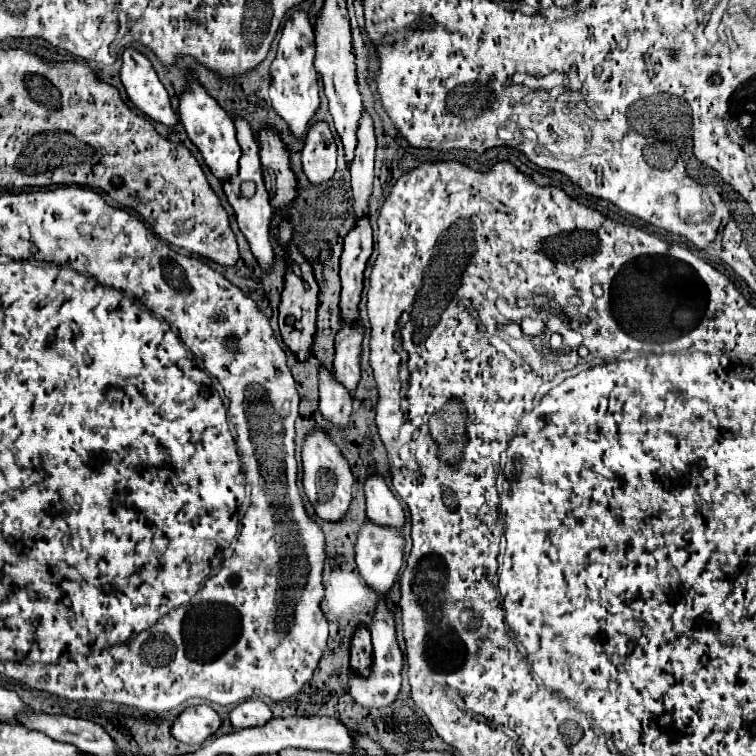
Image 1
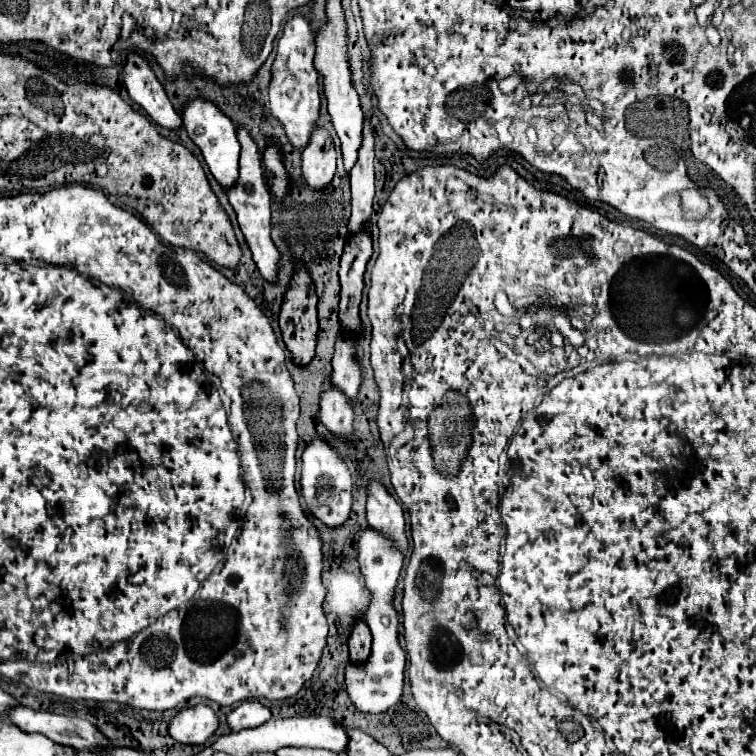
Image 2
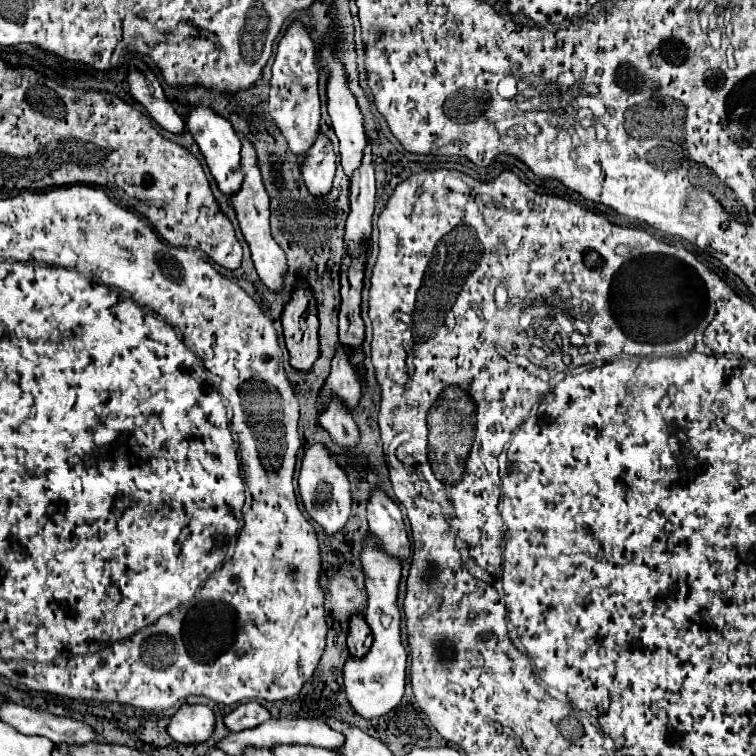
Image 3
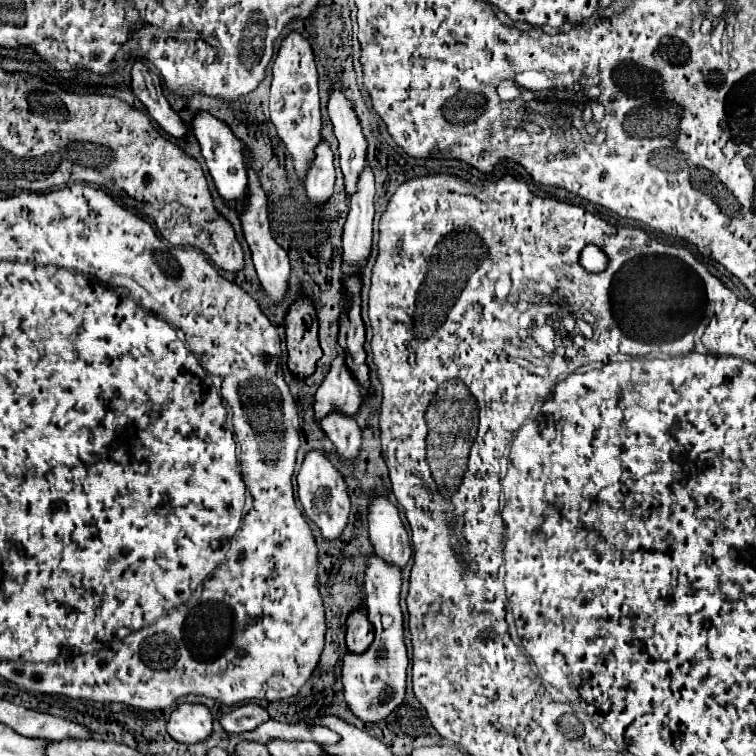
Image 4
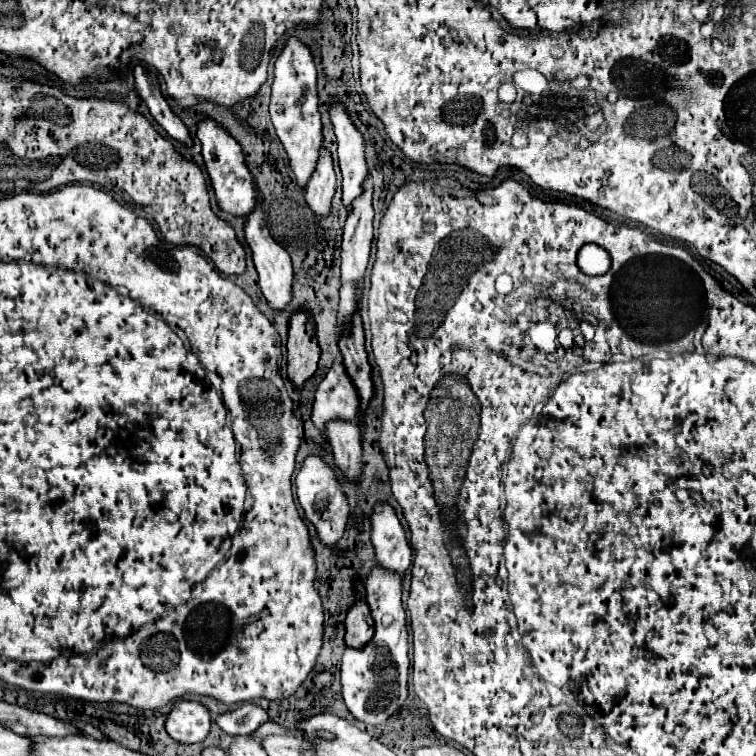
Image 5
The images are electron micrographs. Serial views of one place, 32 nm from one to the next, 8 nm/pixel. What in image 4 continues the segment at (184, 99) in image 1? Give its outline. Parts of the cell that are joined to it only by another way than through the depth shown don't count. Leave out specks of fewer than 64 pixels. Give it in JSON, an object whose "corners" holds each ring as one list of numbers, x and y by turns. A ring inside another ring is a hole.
{"corners":[[198,112,194,122,192,122,192,128,194,128,194,136,200,142,202,156,206,160,208,172,210,172,214,184,216,184,218,196,222,198,226,208,240,212,242,206,248,206,248,172,246,172,246,166,244,166,242,142,232,134,232,130,224,122,216,120,208,112]]}

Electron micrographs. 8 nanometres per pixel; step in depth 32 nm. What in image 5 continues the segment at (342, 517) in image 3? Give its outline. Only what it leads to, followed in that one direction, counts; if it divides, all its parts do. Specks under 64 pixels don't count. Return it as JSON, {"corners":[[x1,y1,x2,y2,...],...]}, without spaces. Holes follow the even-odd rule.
{"corners":[[308,456,296,476,296,496,298,502,304,510,304,516,308,522,314,524,316,532,318,532,318,540,324,546,334,546,346,528,346,520,348,520,348,502,346,496,342,492,342,486,334,474,334,470,320,458,320,456]]}

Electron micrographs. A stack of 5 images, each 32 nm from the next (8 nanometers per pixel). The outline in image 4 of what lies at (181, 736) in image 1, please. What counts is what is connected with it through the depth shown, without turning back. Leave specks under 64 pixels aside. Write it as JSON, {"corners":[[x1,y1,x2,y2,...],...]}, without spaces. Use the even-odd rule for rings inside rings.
{"corners":[[182,702,170,714,166,730,176,742,182,744,202,742,212,732,212,712,204,704]]}

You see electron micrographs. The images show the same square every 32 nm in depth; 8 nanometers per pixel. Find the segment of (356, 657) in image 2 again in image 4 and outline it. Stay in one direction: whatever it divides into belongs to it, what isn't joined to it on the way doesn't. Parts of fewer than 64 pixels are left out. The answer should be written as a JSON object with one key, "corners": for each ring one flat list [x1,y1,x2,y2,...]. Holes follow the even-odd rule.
{"corners":[[356,608,346,620,346,644,352,652,364,652,372,644,374,632,366,608]]}

